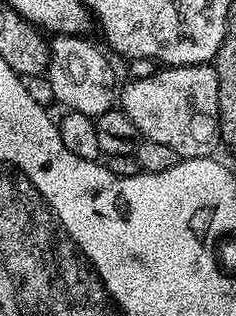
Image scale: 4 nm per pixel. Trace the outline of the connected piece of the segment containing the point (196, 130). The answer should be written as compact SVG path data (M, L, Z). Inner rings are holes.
M193 66L183 70L167 71L156 70L153 74L145 74L140 80L129 83L128 92L121 91L118 96L119 107L138 126L141 137L145 140L171 144L177 150L188 148L187 155L195 158L197 156L211 157L212 152L220 140L220 107L218 106L218 86L216 85L215 67L208 66L201 70Z

